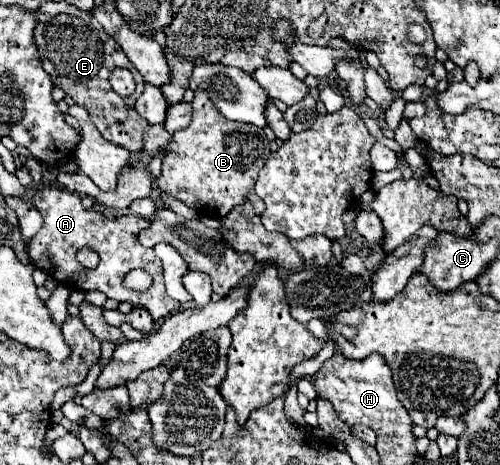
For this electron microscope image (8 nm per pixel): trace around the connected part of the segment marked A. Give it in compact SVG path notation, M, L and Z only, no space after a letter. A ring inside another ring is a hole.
M43 186L33 196L33 204L43 216L43 226L35 234L35 240L29 246L29 258L31 262L45 270L49 276L53 276L57 282L89 292L99 290L107 298L113 298L117 302L129 302L133 308L147 308L153 320L163 320L171 316L173 312L181 310L181 304L167 296L165 284L163 284L163 268L161 260L155 256L151 248L141 246L139 234L151 226L151 220L137 218L137 216L119 216L119 218L105 218L97 210L85 210L81 206L81 198L69 190L61 190L57 186ZM81 248L91 248L99 254L99 266L97 268L85 268L75 254ZM141 268L153 276L153 286L147 292L133 292L123 288L121 280L123 276L133 270Z

